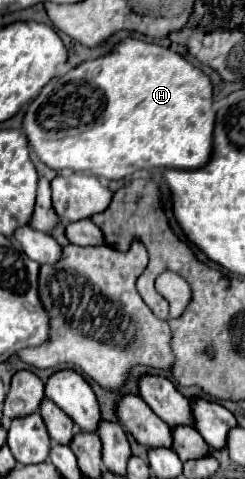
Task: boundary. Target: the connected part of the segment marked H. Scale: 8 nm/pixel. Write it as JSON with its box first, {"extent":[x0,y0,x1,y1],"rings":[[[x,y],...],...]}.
{"extent":[22,38,214,180],"rings":[[[126,38],[108,56],[84,62],[72,72],[50,80],[30,104],[22,130],[48,168],[70,168],[98,178],[122,180],[138,170],[198,170],[206,166],[212,156],[214,116],[212,84],[202,70],[168,48]]]}

